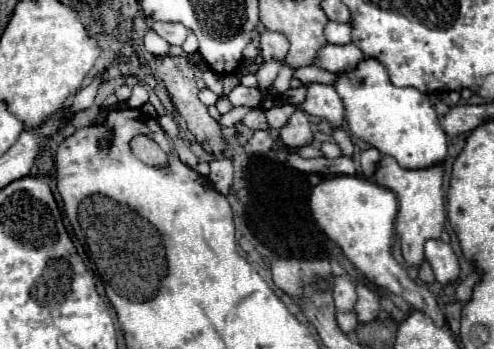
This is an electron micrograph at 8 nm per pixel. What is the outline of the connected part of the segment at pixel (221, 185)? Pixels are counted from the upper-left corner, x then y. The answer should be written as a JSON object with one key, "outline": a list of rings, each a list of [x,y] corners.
{"outline":[[[221,158],[211,162],[211,172],[209,172],[209,180],[215,186],[217,192],[221,192],[223,196],[229,194],[229,186],[233,180],[233,166],[229,158]]]}

